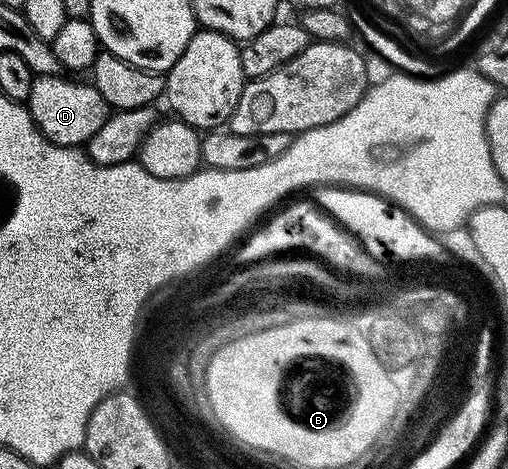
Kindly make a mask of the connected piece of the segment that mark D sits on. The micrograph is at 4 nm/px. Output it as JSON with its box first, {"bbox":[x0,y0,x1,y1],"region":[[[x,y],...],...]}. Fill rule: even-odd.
{"bbox":[26,75,110,146],"region":[[[66,75],[37,76],[30,87],[26,102],[28,110],[32,112],[36,128],[55,145],[87,146],[94,131],[98,131],[98,127],[102,127],[110,115],[106,99],[102,99],[102,95],[98,95],[96,88],[87,80],[80,80],[84,79],[71,79]]]}

